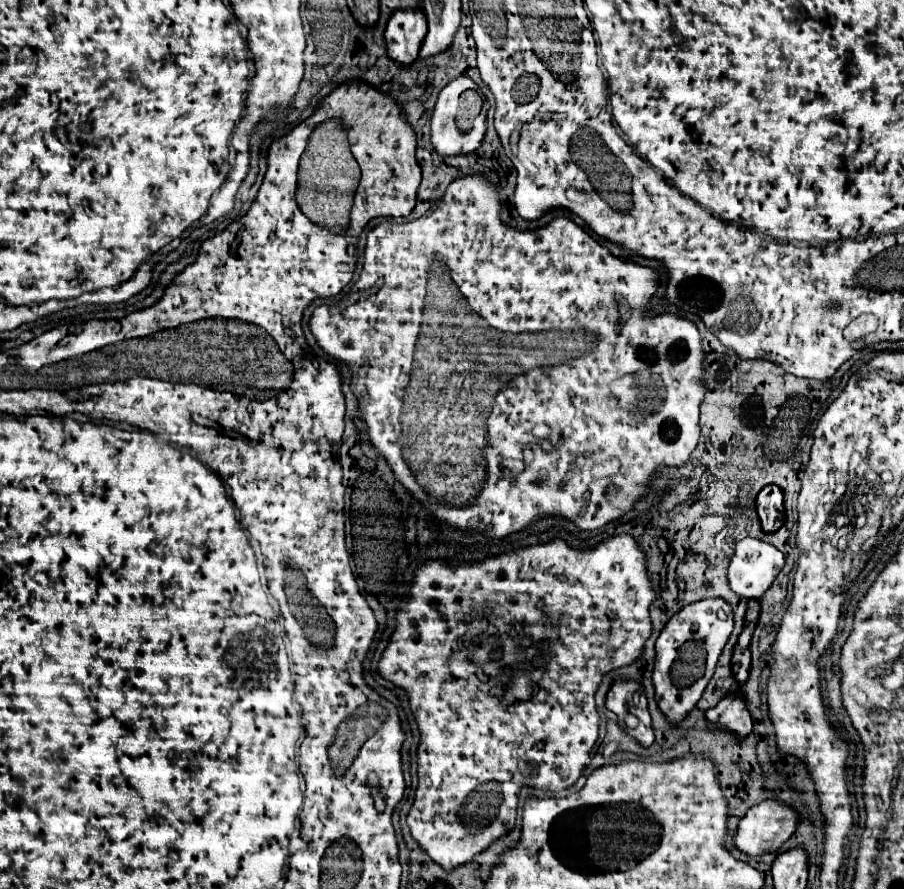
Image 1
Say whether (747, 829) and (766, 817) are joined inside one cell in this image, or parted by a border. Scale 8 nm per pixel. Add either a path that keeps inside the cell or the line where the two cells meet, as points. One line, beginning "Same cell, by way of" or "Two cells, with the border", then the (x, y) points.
Same cell, by way of (756, 823)

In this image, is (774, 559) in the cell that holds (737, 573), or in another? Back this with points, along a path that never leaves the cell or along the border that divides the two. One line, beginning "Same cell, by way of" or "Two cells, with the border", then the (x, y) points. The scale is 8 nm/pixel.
Same cell, by way of (755, 569)

